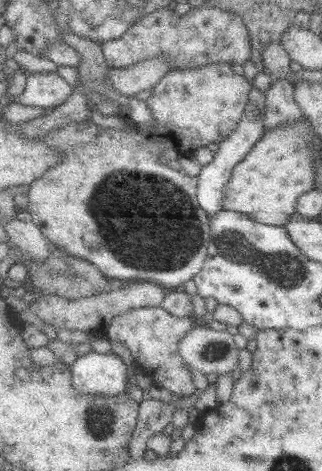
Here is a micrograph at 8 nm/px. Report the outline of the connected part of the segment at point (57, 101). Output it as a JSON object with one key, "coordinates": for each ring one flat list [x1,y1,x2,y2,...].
{"coordinates":[[56,71,29,72,26,74,26,88,16,96,16,101,32,107,51,109,62,105,72,92,72,85]]}

